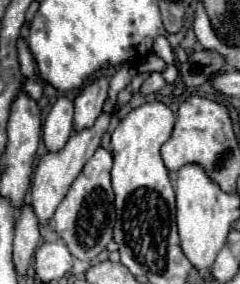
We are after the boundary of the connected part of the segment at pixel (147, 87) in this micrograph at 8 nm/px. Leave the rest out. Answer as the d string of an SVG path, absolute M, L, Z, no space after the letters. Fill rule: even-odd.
M152 73L144 83L142 83L142 87L140 87L140 91L142 91L142 95L148 95L148 93L156 93L158 89L162 89L166 85L166 81L164 81L164 77L162 77L162 73Z

